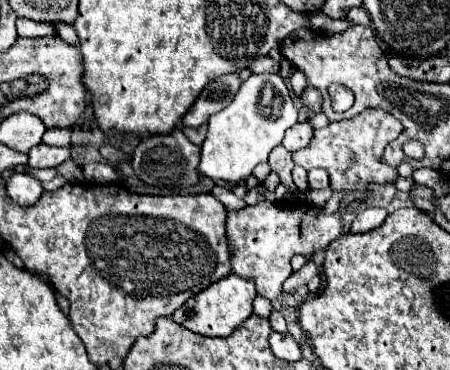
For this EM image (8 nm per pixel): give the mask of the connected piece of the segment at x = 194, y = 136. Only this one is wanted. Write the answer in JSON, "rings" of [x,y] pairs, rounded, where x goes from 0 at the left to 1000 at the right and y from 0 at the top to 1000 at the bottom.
{"rings":[[[449,335],[449,346],[418,346],[418,341],[409,341],[409,346],[404,346],[404,357],[418,368],[418,378],[422,378],[427,389],[444,395],[444,389],[453,384],[453,373],[458,373],[462,341],[458,341],[458,335]]]}

